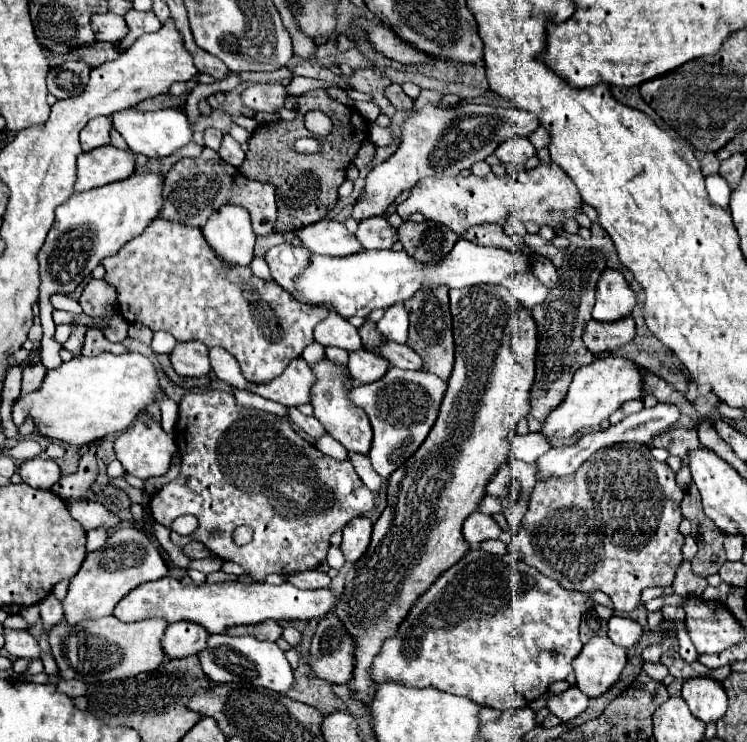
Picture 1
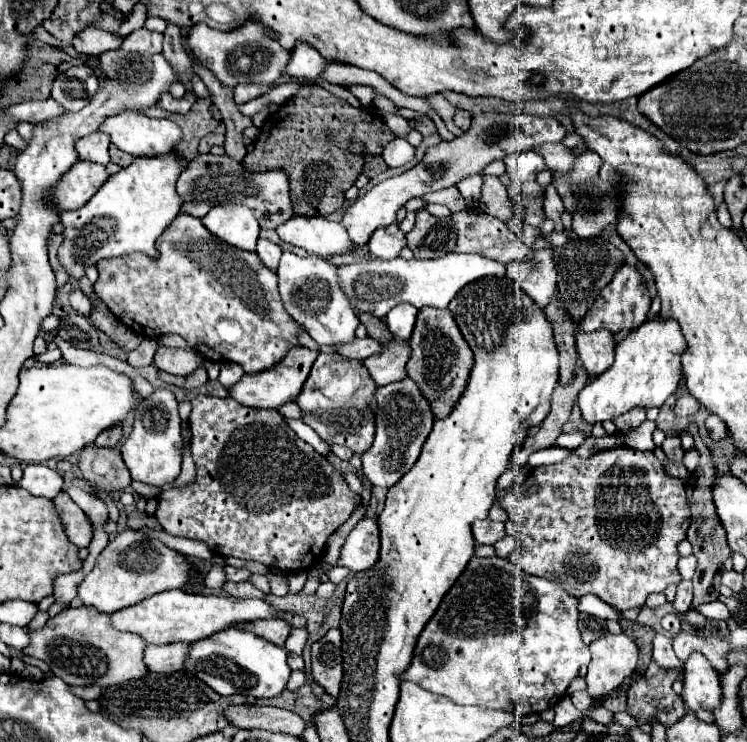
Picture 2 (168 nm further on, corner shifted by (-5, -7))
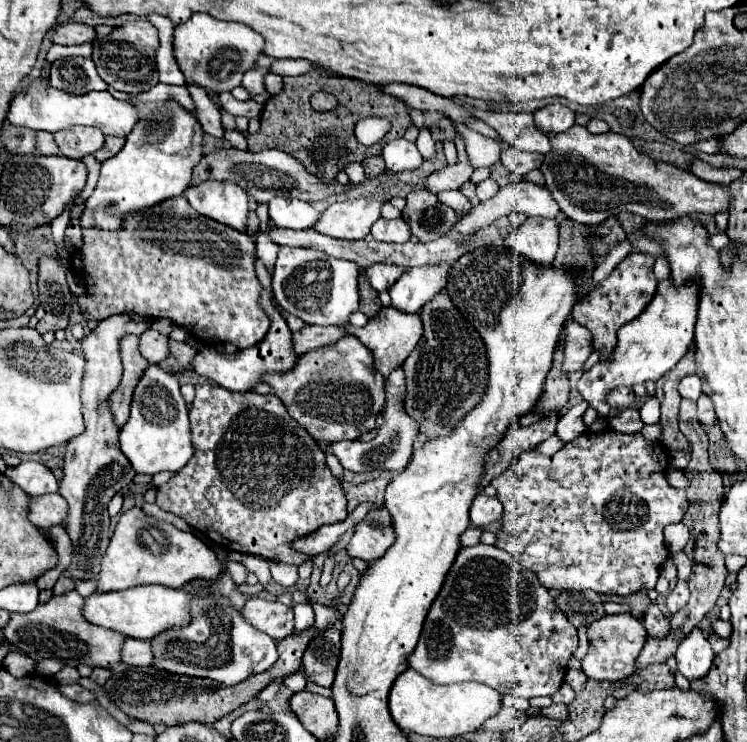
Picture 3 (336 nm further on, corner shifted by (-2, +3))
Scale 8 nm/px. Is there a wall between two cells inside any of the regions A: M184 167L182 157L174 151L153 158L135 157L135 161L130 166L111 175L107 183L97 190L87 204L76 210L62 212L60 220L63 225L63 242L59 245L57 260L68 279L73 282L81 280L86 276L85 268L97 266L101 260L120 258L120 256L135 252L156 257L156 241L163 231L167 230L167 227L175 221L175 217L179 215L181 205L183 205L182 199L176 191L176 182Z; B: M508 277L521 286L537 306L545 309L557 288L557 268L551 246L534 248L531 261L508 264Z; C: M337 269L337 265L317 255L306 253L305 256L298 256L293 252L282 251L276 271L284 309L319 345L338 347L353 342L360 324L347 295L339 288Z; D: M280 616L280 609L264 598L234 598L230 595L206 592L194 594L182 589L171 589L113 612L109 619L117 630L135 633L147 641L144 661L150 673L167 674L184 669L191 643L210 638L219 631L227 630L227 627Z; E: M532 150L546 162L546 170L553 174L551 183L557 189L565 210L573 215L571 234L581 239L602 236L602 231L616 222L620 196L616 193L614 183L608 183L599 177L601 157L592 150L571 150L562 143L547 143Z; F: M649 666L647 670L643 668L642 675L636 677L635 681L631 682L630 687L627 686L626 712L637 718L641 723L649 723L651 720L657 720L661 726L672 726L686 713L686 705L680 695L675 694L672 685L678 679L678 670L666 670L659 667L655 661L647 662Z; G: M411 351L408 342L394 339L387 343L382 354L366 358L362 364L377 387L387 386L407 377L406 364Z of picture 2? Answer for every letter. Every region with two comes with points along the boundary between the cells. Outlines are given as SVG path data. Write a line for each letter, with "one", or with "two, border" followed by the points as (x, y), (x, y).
A: one
B: one
C: one
D: two, border (190, 643), (173, 641), (148, 645)
E: two, border (577, 150), (572, 168), (564, 174), (553, 175)
F: one
G: one

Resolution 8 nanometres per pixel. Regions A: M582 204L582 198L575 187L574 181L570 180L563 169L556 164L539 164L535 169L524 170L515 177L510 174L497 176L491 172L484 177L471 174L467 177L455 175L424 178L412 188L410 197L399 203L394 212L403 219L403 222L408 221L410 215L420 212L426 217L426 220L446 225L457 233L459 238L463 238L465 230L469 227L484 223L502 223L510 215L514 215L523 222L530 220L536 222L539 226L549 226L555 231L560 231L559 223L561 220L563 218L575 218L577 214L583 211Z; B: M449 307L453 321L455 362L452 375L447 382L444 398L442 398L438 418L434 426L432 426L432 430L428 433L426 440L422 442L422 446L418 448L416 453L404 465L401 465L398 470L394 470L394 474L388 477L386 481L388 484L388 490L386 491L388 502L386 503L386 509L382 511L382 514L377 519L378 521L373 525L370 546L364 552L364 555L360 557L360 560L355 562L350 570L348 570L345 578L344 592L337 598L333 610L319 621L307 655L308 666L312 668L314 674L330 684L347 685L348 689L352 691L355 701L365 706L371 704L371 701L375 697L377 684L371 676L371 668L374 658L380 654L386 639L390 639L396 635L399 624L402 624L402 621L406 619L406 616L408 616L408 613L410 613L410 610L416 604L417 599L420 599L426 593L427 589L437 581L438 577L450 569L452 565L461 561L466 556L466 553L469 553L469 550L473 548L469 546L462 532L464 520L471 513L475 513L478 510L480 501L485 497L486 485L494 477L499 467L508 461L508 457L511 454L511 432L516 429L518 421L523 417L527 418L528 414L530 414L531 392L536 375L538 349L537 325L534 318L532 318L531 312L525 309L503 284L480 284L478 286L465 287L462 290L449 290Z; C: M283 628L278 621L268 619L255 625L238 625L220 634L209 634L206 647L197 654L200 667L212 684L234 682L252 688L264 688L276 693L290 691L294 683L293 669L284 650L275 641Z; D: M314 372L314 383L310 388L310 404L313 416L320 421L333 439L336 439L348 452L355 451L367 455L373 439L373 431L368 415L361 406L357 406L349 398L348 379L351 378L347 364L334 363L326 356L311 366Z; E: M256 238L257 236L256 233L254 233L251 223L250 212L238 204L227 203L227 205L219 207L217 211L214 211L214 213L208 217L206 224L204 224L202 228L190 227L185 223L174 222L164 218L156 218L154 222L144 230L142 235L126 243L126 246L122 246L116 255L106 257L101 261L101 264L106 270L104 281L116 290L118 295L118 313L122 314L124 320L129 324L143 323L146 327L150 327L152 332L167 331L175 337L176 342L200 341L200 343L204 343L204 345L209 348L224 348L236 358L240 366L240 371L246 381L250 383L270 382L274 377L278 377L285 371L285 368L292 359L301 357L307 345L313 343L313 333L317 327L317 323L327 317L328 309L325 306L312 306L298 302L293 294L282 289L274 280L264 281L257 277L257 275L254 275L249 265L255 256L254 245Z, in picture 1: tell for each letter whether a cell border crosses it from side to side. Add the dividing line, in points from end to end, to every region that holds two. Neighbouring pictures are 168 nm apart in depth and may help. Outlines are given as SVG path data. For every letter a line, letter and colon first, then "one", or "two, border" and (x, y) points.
A: one
B: two, border (332, 611), (353, 641), (353, 669), (347, 685)
C: two, border (224, 632), (233, 635), (251, 634), (259, 639), (268, 639), (274, 642)
D: one
E: two, border (201, 228), (201, 233), (216, 255), (231, 265), (248, 266)

